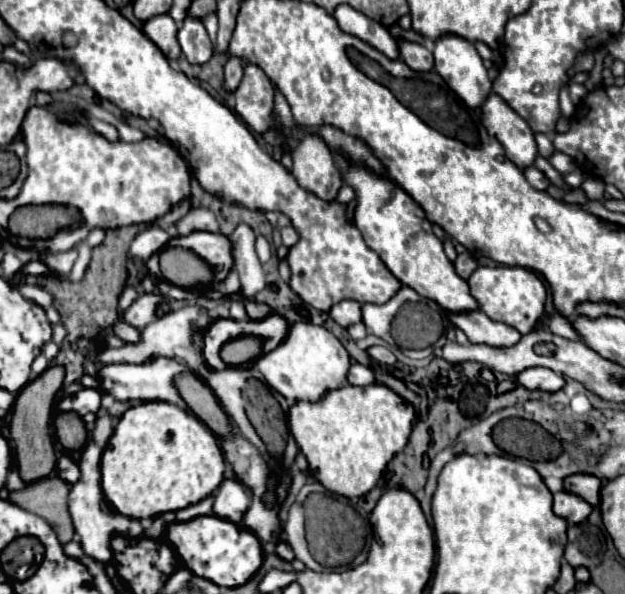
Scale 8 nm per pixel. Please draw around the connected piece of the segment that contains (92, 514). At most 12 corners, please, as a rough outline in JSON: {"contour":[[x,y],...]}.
{"contour":[[108,410],[80,460],[68,506],[82,548],[106,564],[112,534],[138,538],[136,518],[116,512],[100,486],[100,458],[112,436]]}

